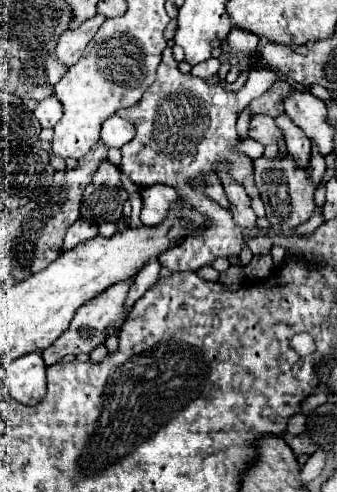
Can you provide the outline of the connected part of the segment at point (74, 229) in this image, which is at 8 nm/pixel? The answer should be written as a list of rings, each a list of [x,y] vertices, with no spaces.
[[[80,218],[80,220],[76,220],[76,222],[68,228],[62,250],[68,252],[68,250],[72,250],[72,248],[84,244],[86,240],[94,238],[96,234],[98,234],[98,226],[94,226],[94,224],[90,224],[88,220],[82,220],[82,218]]]

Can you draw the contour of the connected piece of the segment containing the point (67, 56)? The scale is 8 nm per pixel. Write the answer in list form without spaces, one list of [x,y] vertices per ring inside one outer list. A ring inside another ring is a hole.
[[[94,16],[90,20],[86,20],[84,24],[80,24],[76,30],[66,30],[56,48],[54,48],[54,56],[60,64],[64,64],[66,68],[70,68],[84,52],[86,44],[94,38],[94,34],[98,32],[98,28],[102,26],[102,16]]]

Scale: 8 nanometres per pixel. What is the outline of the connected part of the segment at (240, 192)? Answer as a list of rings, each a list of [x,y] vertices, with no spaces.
[[[218,168],[224,192],[230,200],[230,212],[234,214],[234,222],[244,230],[244,234],[252,236],[256,230],[256,216],[250,208],[250,198],[246,194],[246,190],[238,184],[234,184],[234,180],[230,180],[230,176],[226,176],[226,172],[222,168]]]

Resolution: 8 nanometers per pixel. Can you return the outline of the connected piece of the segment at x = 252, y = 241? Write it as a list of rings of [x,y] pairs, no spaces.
[[[260,234],[260,236],[254,236],[254,238],[248,238],[248,248],[252,250],[254,256],[262,256],[262,254],[270,254],[270,238],[266,234]]]

